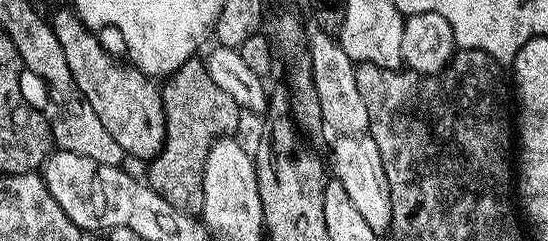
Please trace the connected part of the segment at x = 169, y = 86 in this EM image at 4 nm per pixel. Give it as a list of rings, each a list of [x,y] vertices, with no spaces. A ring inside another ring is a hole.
[[[199,56],[189,58],[164,79],[160,92],[165,113],[165,143],[148,163],[147,183],[181,213],[197,216],[203,208],[202,180],[207,152],[211,152],[218,138],[232,137],[237,132],[243,111],[228,93],[213,83],[204,59]]]

